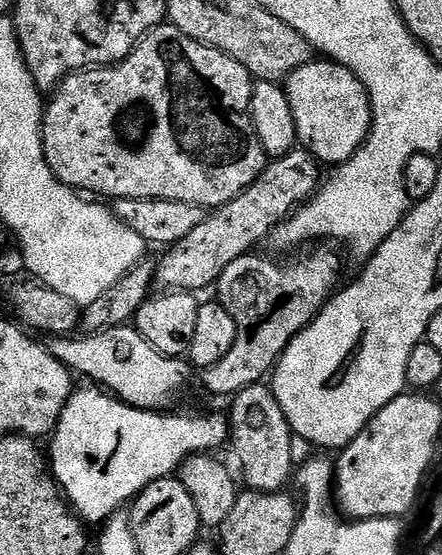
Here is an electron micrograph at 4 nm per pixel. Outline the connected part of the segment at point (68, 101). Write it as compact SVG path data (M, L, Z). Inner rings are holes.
M165 23L149 31L134 47L134 51L125 61L116 65L101 65L95 69L86 69L79 73L69 73L51 94L52 102L47 102L44 110L44 154L46 163L50 163L50 171L63 185L68 185L77 191L95 195L100 199L112 197L116 201L122 199L154 199L155 201L177 201L178 203L194 203L201 205L205 211L215 211L221 205L230 203L242 191L249 189L262 175L269 158L254 131L254 123L250 115L250 99L254 78L238 59L230 59L222 51L203 45L200 41L190 39L182 31L178 31L171 23Z

